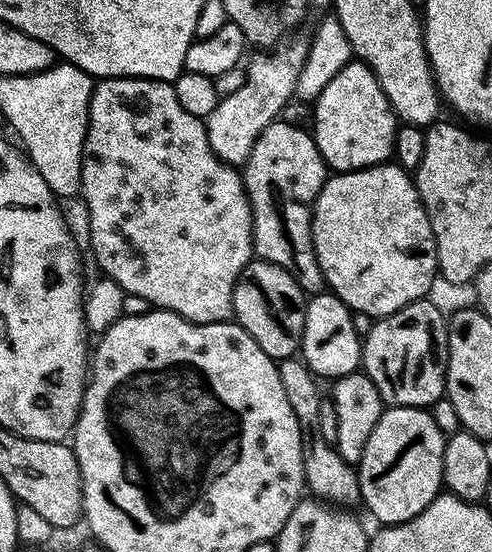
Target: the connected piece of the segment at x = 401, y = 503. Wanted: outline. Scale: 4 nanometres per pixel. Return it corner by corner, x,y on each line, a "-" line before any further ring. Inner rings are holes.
388,406
377,421
377,429
369,433
365,453
357,464
359,498
362,506
367,506
371,510
372,517
380,519
380,524
383,525
404,523
417,517
417,513
424,511
441,494
444,453
445,436
441,433
441,429
437,429
437,421
433,421
430,410
421,407

